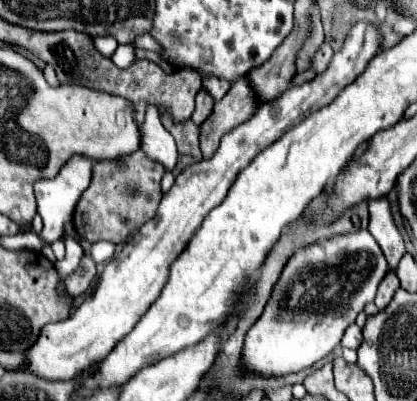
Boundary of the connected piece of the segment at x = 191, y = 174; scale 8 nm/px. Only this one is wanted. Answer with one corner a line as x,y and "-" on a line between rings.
357,22
345,38
345,44
339,52
335,52
333,62
325,74
317,74
313,80
287,88
279,98
265,102
253,118
243,122
241,126
227,132
221,140
219,150
209,158
187,166
177,178
173,188
163,196
159,210
153,220
145,222
135,236
125,244
121,254
113,258
97,286
85,294
81,306
75,312
57,324
47,324
41,328
37,342
25,352
25,362
17,368
17,372
27,372
33,376
41,376
43,380
73,380
81,376
85,370
93,368
113,346
133,330
141,314
151,306
161,288
167,282
167,270
173,258
185,248
193,232
201,226
203,218
223,202
227,190
235,182
237,174
269,144
279,140
287,130
305,120
311,112
319,110
327,102
331,102
345,84
353,82
369,64
369,60
377,54
381,44
381,32
377,24

